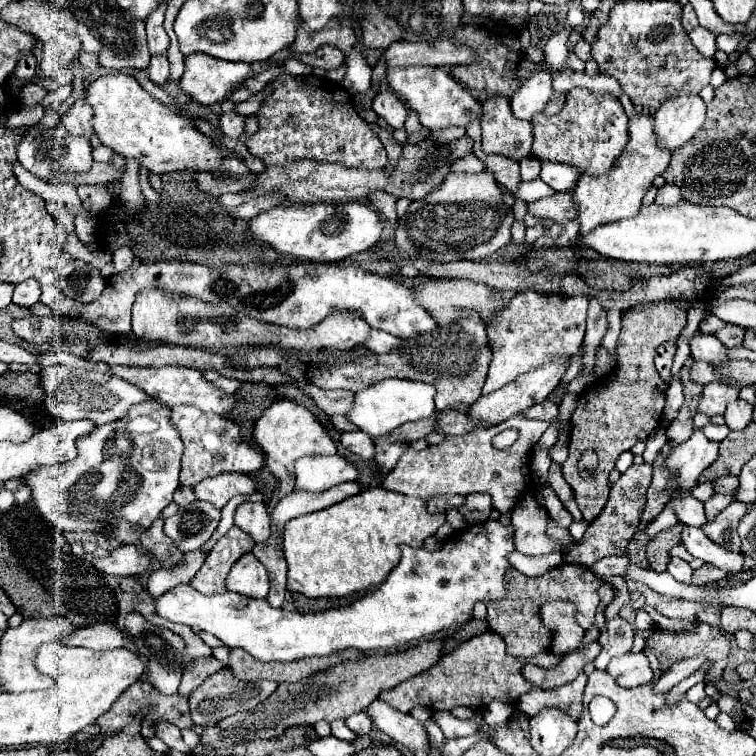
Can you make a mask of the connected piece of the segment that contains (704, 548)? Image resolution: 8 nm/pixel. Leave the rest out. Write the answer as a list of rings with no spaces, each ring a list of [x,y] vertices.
[[[684,525],[682,529],[682,545],[686,551],[704,563],[716,565],[720,569],[726,569],[730,573],[740,573],[742,571],[742,555],[732,553],[728,549],[722,549],[720,545],[714,545],[698,527]]]

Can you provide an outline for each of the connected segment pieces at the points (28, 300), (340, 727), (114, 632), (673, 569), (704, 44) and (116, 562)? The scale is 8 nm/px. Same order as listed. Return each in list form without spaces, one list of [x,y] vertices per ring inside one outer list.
[[[34,279],[22,281],[14,287],[14,303],[20,307],[32,307],[40,299],[40,285]]]
[[[336,719],[336,721],[332,721],[330,723],[330,727],[332,727],[332,735],[334,737],[338,737],[338,739],[346,739],[346,741],[354,741],[358,735],[352,731],[352,729],[348,729],[346,727],[346,723],[342,721],[342,719]]]
[[[96,623],[96,627],[84,627],[68,635],[62,645],[66,647],[90,647],[94,651],[124,647],[126,635],[112,623]]]
[[[678,557],[670,559],[670,563],[668,563],[668,573],[670,573],[676,581],[680,581],[680,583],[686,583],[686,585],[692,583],[692,569],[690,569],[690,565],[688,565],[686,561],[678,559]]]
[[[696,27],[694,31],[690,31],[690,39],[692,39],[694,47],[696,47],[702,55],[714,57],[714,53],[716,53],[716,35],[714,35],[714,33],[710,33],[710,31],[702,29],[702,27]]]
[[[118,547],[116,551],[112,551],[108,557],[104,559],[94,559],[94,567],[102,573],[108,575],[116,575],[116,577],[124,577],[124,575],[140,575],[150,567],[150,555],[142,553],[136,547]]]

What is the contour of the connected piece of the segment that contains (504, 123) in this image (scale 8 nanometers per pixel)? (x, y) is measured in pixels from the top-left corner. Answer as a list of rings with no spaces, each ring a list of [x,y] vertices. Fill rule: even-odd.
[[[488,97],[482,111],[482,151],[486,155],[504,155],[514,161],[530,155],[532,123],[514,117],[508,97]]]

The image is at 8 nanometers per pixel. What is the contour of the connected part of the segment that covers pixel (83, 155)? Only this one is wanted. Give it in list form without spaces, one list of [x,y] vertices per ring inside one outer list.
[[[42,125],[24,127],[20,141],[18,141],[18,147],[16,147],[18,161],[40,179],[46,179],[50,173],[60,173],[60,171],[68,171],[68,173],[76,173],[76,175],[90,171],[90,167],[92,167],[90,153],[92,153],[92,147],[86,137],[72,135],[64,127],[44,129]]]

